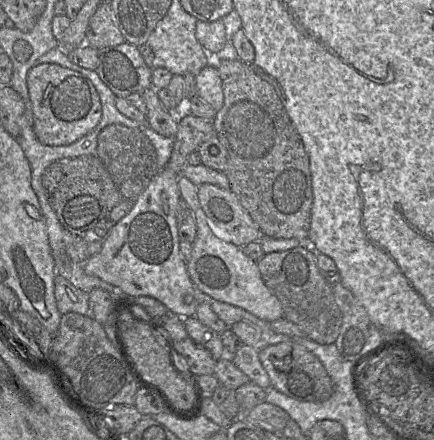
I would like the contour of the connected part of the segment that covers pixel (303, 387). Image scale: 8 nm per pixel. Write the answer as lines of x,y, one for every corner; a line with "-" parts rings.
296,340
270,345
258,351
259,360
267,372
270,384
279,392
300,401
325,401
334,391
330,376
321,361

